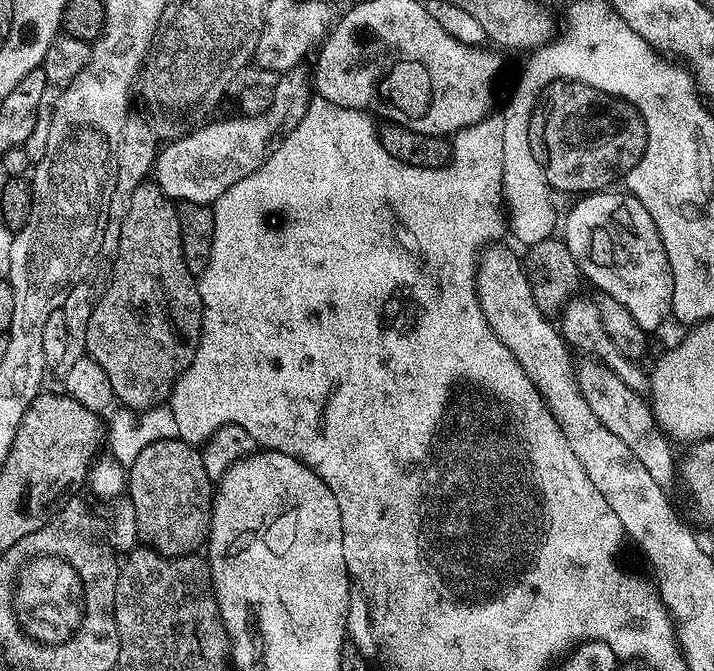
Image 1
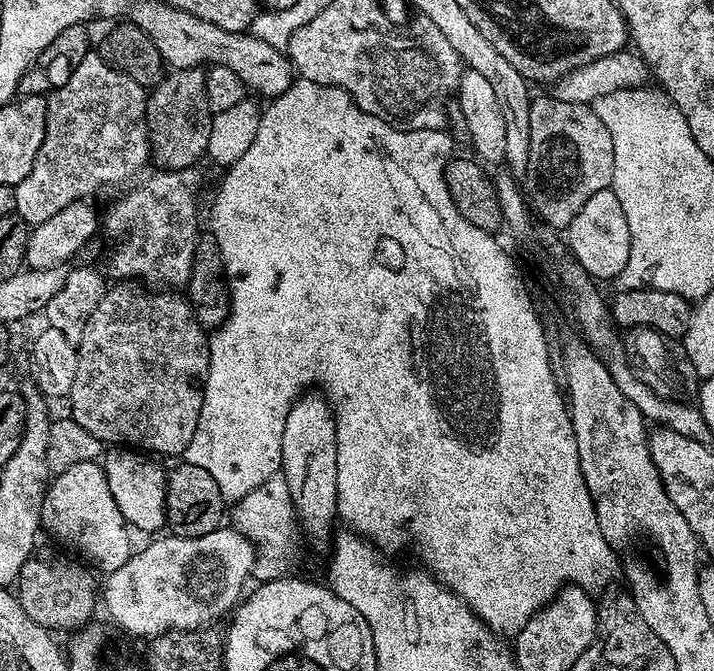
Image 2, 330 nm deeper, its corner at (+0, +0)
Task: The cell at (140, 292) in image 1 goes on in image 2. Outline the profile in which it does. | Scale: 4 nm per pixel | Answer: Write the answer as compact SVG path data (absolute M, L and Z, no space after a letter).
M128 282L115 286L105 291L86 322L86 330L82 330L82 342L76 345L78 370L70 393L71 419L90 430L101 445L127 446L157 457L179 457L190 446L202 414L204 383L210 370L209 333L198 322L187 295L179 296L176 290L139 292Z

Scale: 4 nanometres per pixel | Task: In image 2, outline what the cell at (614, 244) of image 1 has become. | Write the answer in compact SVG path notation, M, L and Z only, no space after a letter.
M611 188L598 190L586 201L586 206L574 214L566 229L566 248L572 259L577 260L589 276L597 281L615 281L630 258L630 226L626 226L626 214L622 214L622 202Z

